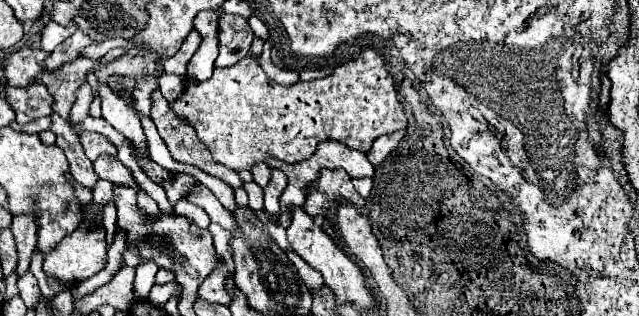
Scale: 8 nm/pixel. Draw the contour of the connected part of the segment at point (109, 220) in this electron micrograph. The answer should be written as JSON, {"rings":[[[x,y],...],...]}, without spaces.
{"rings":[[[113,203],[104,205],[102,209],[102,218],[106,229],[106,243],[111,244],[115,236],[115,223],[117,221],[117,210]]]}

